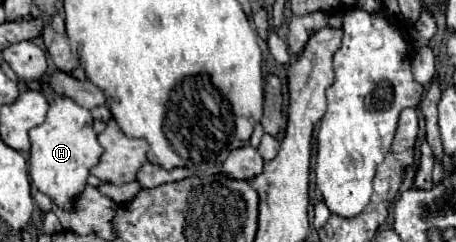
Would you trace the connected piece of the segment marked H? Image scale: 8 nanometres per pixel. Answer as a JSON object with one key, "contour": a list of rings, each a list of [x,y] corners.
{"contour":[[[57,97],[49,103],[47,119],[43,125],[29,131],[31,151],[29,151],[29,175],[33,185],[51,197],[61,209],[71,209],[73,199],[87,185],[89,169],[103,155],[103,147],[93,131],[93,115],[89,109],[79,107],[69,97]]]}

